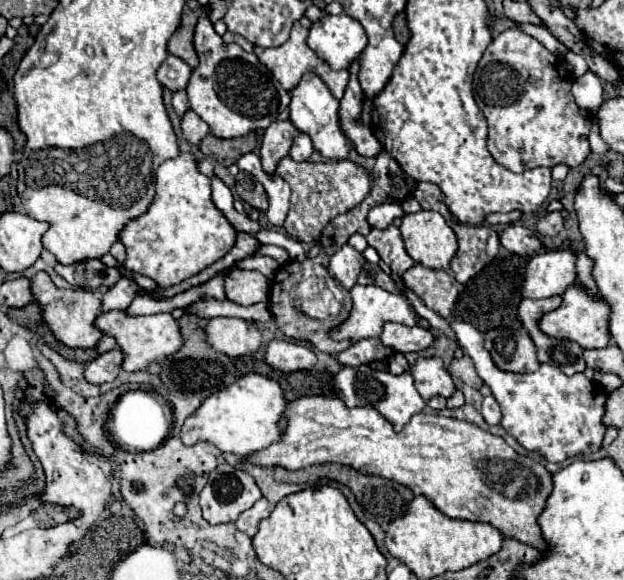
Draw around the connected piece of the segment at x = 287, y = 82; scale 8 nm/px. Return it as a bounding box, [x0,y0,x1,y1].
[255,22,349,100]

